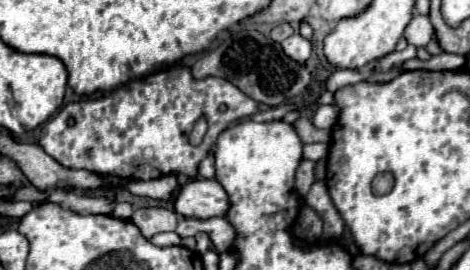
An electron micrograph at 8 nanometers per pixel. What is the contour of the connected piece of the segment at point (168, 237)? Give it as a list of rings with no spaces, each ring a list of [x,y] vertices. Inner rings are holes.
[[[162,232],[150,238],[152,244],[156,246],[178,246],[180,244],[180,236],[176,232]]]

